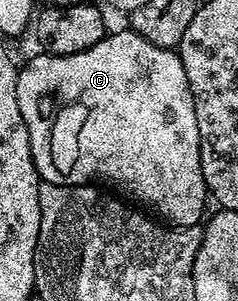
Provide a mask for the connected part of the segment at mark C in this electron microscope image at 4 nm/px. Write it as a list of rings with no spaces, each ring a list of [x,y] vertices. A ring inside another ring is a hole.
[[[131,29],[116,31],[113,35],[111,32],[105,34],[104,39],[98,41],[98,45],[90,45],[90,49],[82,53],[69,55],[36,53],[36,56],[25,67],[19,68],[16,77],[16,92],[18,93],[18,109],[22,113],[22,121],[30,137],[32,160],[43,182],[67,187],[83,187],[95,184],[97,182],[95,179],[105,179],[108,183],[116,183],[118,190],[125,191],[125,193],[120,193],[127,196],[133,204],[139,205],[145,212],[151,213],[157,220],[163,221],[173,229],[197,226],[205,218],[204,206],[210,203],[210,196],[206,181],[202,177],[198,117],[194,113],[194,97],[190,93],[190,81],[186,81],[186,69],[175,50],[154,45],[146,41],[146,37],[142,37]]]

